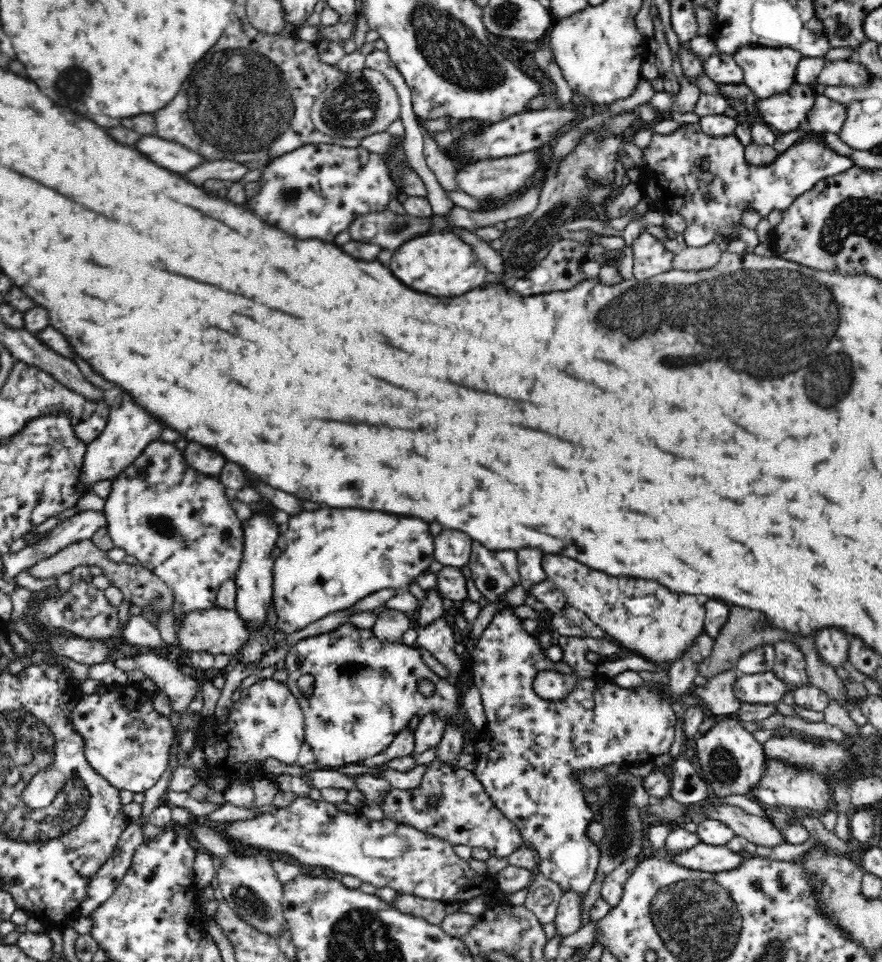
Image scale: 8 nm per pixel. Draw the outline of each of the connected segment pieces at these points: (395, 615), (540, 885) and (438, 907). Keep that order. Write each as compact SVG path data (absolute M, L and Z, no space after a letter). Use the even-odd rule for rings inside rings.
M386 607L378 614L378 620L371 629L381 641L400 643L404 632L414 624L415 619L404 612Z
M538 873L527 888L525 907L532 911L543 925L554 921L560 897L564 893L560 885Z
M397 893L392 904L403 912L426 920L430 924L441 926L442 920L446 918L445 902L428 900L414 895Z

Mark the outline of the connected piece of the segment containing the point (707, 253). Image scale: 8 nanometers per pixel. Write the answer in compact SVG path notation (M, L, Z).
M714 243L702 248L683 247L673 255L671 266L678 271L702 271L714 268L721 259L722 253L722 250Z

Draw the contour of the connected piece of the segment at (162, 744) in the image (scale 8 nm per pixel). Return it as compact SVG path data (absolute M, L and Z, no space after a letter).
M117 684L105 694L85 695L69 718L84 737L88 763L118 790L146 792L170 764L170 748L176 735L170 716L160 716L153 702L144 702L133 686Z

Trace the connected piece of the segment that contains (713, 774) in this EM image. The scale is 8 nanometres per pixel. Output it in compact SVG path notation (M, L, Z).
M735 716L716 717L716 724L710 730L701 733L696 742L695 765L708 783L711 798L726 797L732 794L744 794L751 798L751 790L762 778L765 766L765 748L751 734L742 728Z

